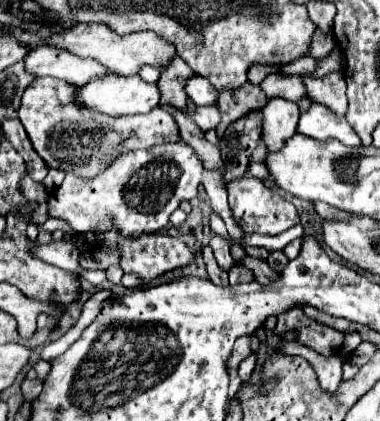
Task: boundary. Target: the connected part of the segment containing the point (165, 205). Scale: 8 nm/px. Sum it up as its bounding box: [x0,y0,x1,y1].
[49,142,243,240]

